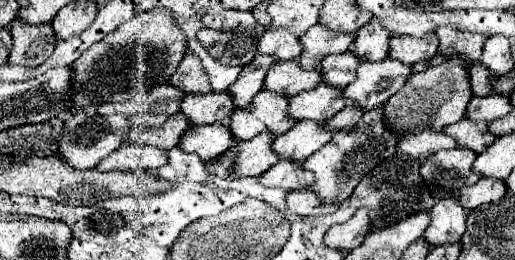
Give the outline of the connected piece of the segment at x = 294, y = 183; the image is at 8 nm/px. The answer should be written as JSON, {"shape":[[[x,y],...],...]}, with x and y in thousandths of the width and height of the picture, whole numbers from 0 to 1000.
{"shape":[[[544,615],[540,631],[532,631],[520,662],[513,662],[513,669],[505,677],[505,708],[509,708],[509,715],[548,723],[548,731],[555,731],[555,738],[602,723],[606,692],[610,692],[606,662],[590,662],[590,654],[583,646],[583,631],[563,623],[563,615]]]}

